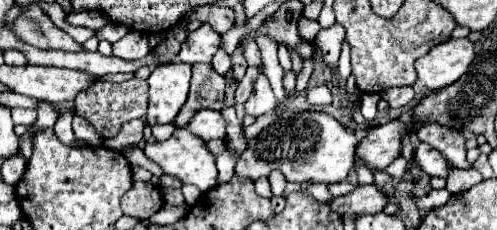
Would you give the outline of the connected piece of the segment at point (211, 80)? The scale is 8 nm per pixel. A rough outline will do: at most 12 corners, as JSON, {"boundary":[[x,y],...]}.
{"boundary":[[194,64],[190,94],[176,116],[182,128],[200,108],[224,106],[224,76]]}

